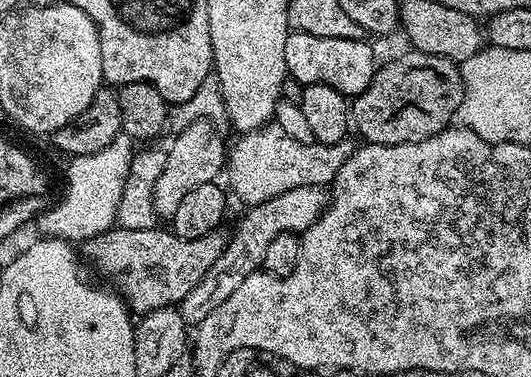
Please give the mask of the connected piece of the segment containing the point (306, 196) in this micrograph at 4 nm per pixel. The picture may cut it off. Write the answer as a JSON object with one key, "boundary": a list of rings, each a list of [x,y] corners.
{"boundary":[[[310,185],[297,186],[269,201],[251,205],[246,211],[248,213],[241,218],[236,233],[231,233],[226,250],[218,262],[214,262],[214,266],[206,270],[206,278],[202,278],[202,282],[198,282],[198,286],[194,286],[194,290],[180,300],[178,311],[185,324],[195,326],[202,322],[202,318],[210,318],[210,313],[218,310],[218,306],[222,306],[222,302],[226,302],[226,298],[230,298],[230,294],[234,294],[234,290],[246,282],[248,275],[263,265],[270,242],[274,242],[278,234],[303,234],[310,226],[314,226],[327,210],[329,199],[329,193],[323,187]]]}

